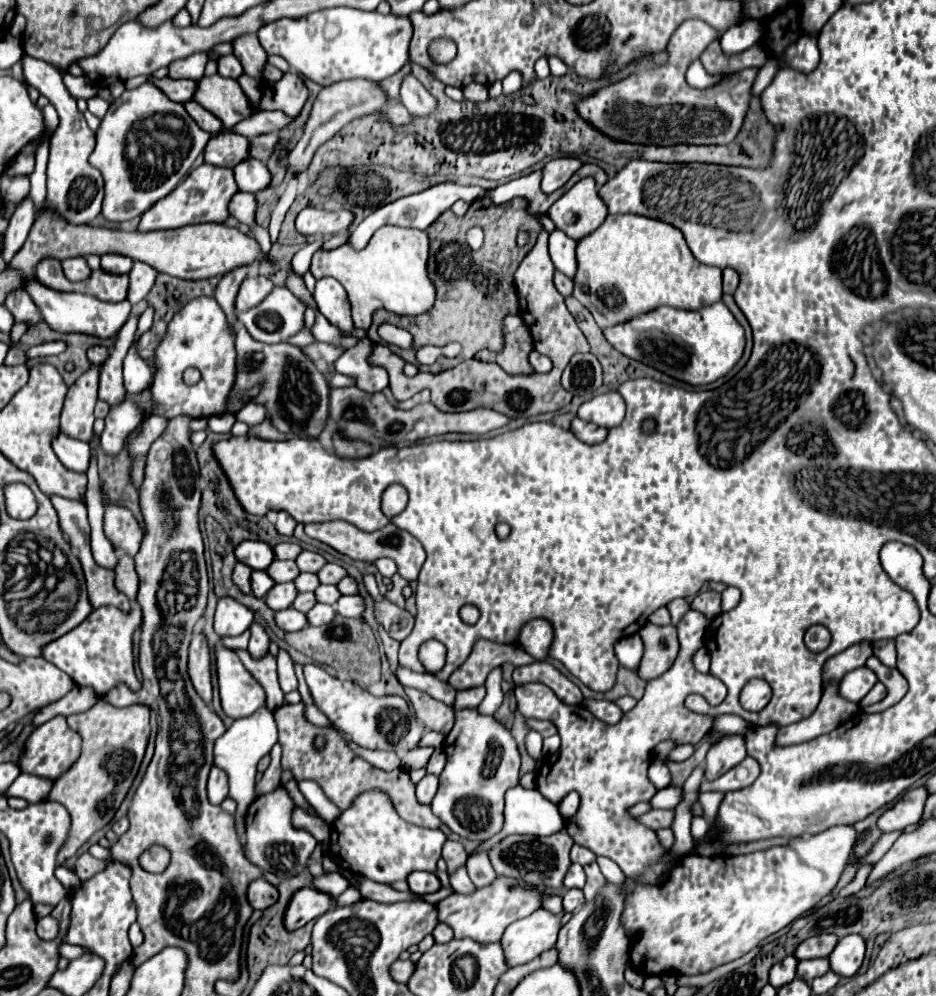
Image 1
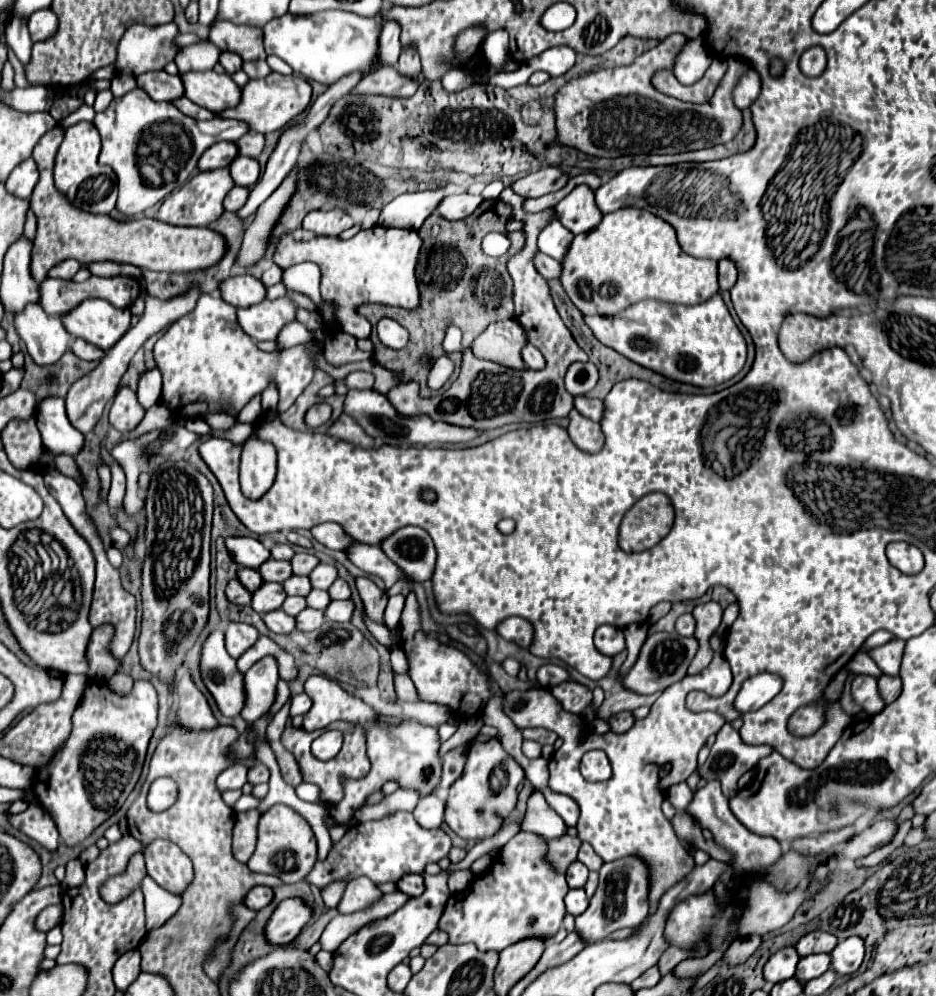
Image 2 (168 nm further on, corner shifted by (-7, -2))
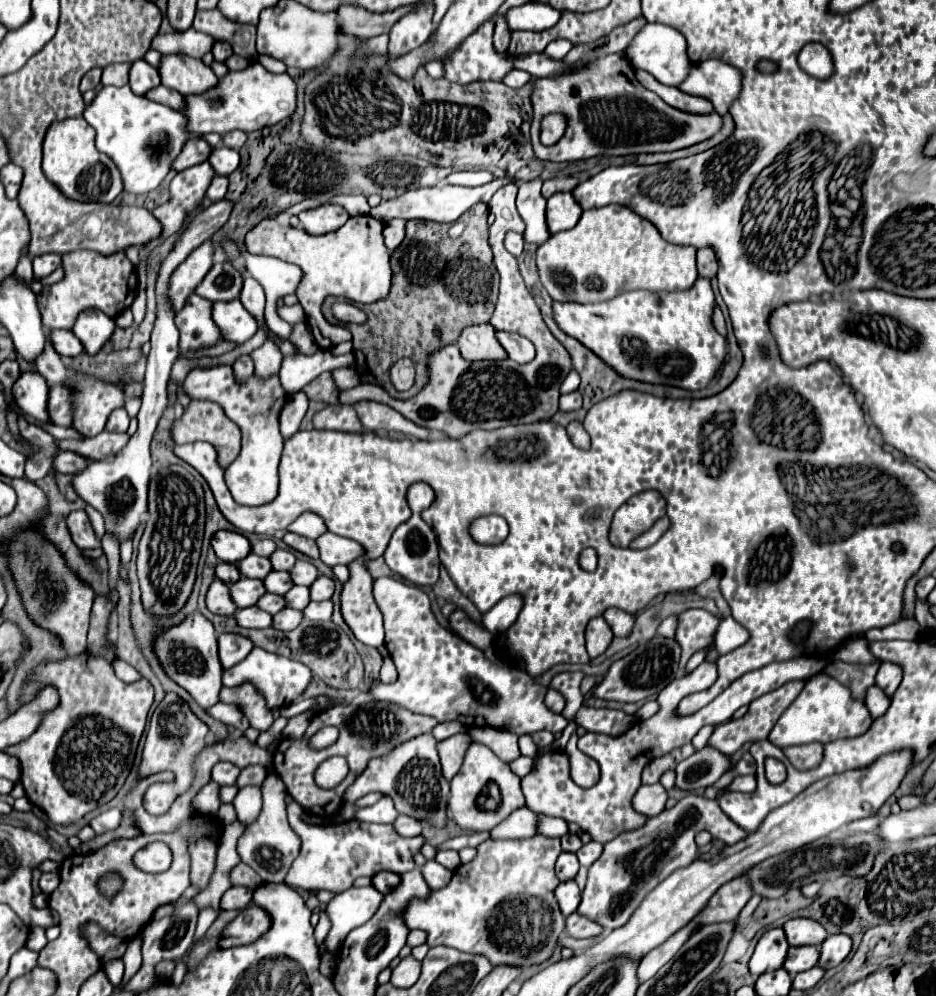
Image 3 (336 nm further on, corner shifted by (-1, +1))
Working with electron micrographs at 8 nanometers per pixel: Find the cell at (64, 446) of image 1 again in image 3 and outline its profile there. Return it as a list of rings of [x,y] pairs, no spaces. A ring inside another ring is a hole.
[[[25,372],[19,376],[19,380],[13,386],[13,396],[17,406],[31,418],[43,424],[51,424],[49,412],[47,412],[47,400],[49,400],[49,384],[47,380],[37,372]]]

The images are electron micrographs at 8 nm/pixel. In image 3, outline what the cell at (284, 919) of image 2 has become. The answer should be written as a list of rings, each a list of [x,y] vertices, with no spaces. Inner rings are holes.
[[[259,906],[245,908],[231,924],[225,928],[225,936],[221,938],[221,948],[233,948],[233,946],[247,946],[259,940],[263,934],[267,934],[271,928],[271,916],[267,910]]]

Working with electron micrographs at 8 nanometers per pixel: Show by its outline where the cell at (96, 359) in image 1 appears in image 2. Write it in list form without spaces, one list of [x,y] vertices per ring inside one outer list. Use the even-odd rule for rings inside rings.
[[[73,339],[69,349],[83,361],[99,361],[105,355],[99,347],[95,347],[95,345],[91,345],[91,343],[83,341],[83,339]]]

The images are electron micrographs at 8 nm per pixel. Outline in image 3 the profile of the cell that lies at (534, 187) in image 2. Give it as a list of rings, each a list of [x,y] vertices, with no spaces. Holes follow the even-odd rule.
[[[493,178],[489,184],[477,186],[477,188],[463,188],[463,186],[433,186],[433,188],[417,188],[417,190],[409,190],[405,192],[405,196],[399,196],[397,200],[387,200],[381,202],[379,206],[371,208],[371,216],[381,220],[381,222],[389,222],[393,218],[405,218],[405,220],[433,220],[433,222],[455,222],[463,216],[463,212],[467,212],[473,204],[477,202],[489,202],[491,196],[507,186],[507,184],[515,184],[513,178]]]

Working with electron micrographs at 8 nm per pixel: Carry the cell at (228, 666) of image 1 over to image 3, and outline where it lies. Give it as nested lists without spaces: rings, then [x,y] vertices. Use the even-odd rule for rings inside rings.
[[[195,612],[191,614],[183,624],[167,630],[163,636],[157,638],[157,656],[165,668],[165,672],[179,684],[183,686],[201,708],[211,708],[219,702],[219,692],[223,688],[221,676],[223,676],[223,666],[219,662],[217,654],[217,632],[213,624],[201,614]]]

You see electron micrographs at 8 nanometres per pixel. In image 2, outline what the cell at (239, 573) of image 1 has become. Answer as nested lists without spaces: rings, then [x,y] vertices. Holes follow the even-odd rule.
[[[231,579],[225,587],[225,595],[231,603],[235,605],[249,605],[251,603],[251,593],[239,583],[239,579]]]

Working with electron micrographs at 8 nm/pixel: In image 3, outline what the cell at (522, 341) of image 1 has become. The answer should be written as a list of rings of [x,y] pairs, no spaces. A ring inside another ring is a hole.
[[[489,322],[465,328],[457,340],[461,356],[465,360],[505,360],[507,352],[495,334]]]

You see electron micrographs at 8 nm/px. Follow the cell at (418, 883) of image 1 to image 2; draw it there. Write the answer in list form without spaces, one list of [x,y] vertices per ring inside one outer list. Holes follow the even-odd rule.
[[[403,875],[403,879],[399,879],[399,883],[397,883],[397,889],[409,897],[417,897],[423,893],[423,877],[421,875]]]

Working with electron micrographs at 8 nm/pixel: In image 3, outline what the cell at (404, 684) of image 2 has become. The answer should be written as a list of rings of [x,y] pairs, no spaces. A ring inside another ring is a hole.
[[[387,656],[387,658],[383,660],[383,668],[381,668],[381,682],[391,684],[391,682],[395,682],[395,680],[397,680],[397,670],[395,670],[393,660]]]

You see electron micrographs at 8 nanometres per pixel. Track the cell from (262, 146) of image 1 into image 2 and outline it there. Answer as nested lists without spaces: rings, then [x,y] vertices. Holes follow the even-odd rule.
[[[247,133],[243,137],[239,137],[235,141],[235,145],[239,147],[239,155],[247,155],[247,157],[259,157],[259,153],[263,151],[265,139],[261,133]]]

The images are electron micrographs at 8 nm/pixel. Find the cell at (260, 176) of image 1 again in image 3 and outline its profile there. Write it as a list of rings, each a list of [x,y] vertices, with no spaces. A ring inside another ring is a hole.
[[[215,148],[213,150],[213,156],[209,156],[209,162],[213,166],[213,170],[219,174],[219,176],[229,176],[233,174],[237,168],[239,168],[239,162],[241,162],[241,156],[237,150],[231,150],[231,148]]]

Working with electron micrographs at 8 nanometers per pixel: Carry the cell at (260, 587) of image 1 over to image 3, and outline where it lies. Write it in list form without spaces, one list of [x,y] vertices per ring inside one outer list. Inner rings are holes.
[[[221,562],[221,564],[217,566],[215,574],[217,574],[217,578],[223,580],[225,584],[235,584],[235,582],[241,578],[239,568],[237,568],[235,564],[227,564],[227,562]]]

